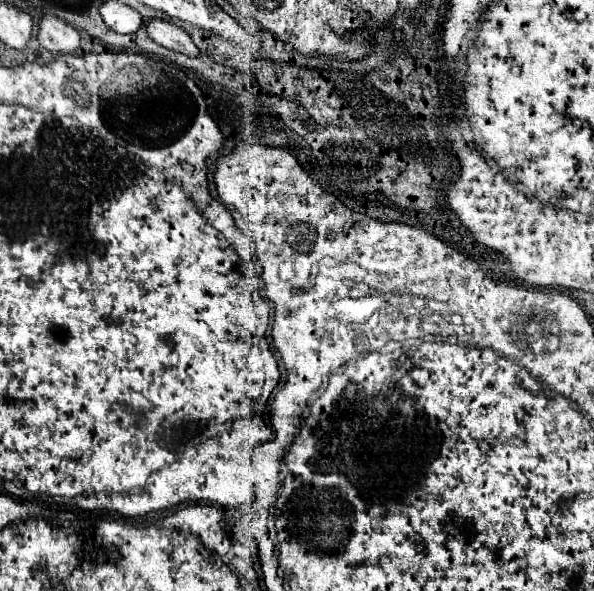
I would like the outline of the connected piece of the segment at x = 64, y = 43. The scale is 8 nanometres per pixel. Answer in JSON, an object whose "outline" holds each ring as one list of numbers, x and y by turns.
{"outline":[[42,16,38,26,38,42,52,54,72,54,80,48,80,34,56,16]]}

